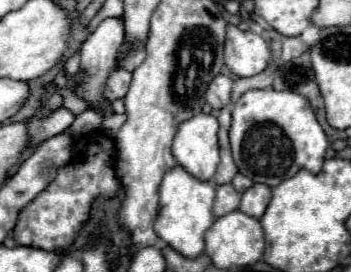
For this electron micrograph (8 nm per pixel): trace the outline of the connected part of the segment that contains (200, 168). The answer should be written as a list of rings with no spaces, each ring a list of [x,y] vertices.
[[[198,114],[186,120],[172,144],[172,154],[188,174],[210,182],[220,162],[218,154],[218,120],[214,114]]]

